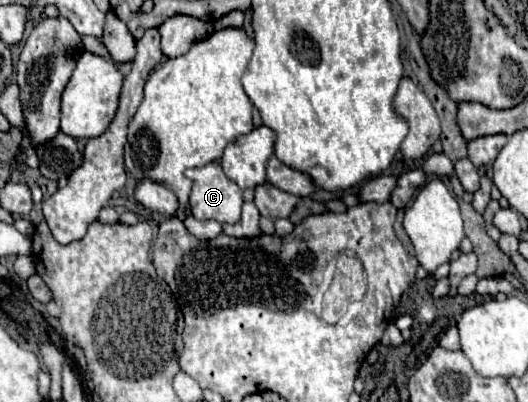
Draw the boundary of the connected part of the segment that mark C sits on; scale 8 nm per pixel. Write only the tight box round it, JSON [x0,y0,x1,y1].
[189,161,241,223]

